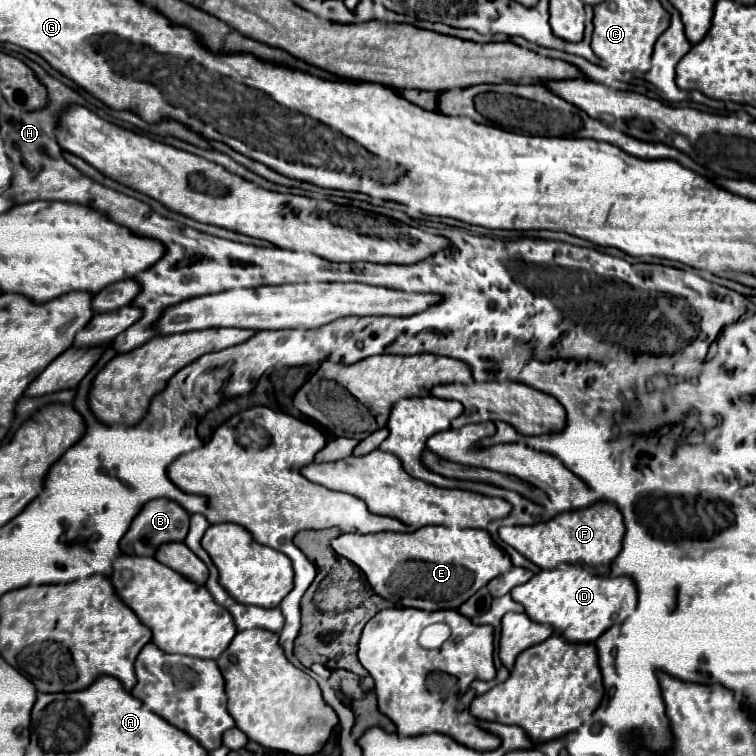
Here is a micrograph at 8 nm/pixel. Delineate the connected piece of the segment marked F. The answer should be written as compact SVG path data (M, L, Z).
M596 502L590 508L578 508L570 512L562 512L548 522L534 526L502 526L500 538L516 548L522 556L532 560L544 570L552 570L558 562L578 564L590 570L598 570L600 574L608 574L610 562L618 556L622 548L624 524L622 514L612 502Z

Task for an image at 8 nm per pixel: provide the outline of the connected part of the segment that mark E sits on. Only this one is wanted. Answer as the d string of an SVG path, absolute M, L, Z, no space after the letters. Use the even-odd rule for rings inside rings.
M424 526L414 532L376 532L376 534L340 534L330 542L332 550L338 556L354 562L366 576L368 584L382 598L398 604L420 610L456 610L492 578L508 572L512 560L494 544L486 530L452 530L446 526Z

